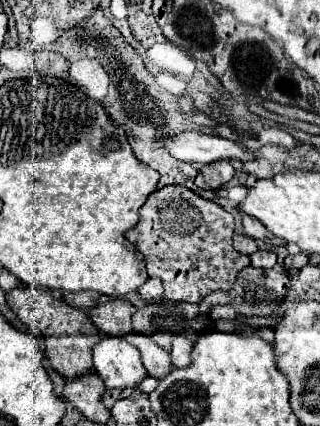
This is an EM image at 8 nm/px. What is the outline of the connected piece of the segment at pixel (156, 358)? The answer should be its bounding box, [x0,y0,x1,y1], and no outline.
[123,333,173,379]

